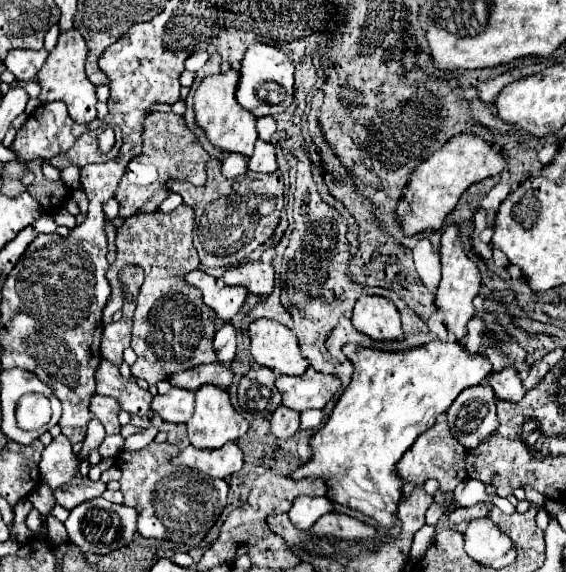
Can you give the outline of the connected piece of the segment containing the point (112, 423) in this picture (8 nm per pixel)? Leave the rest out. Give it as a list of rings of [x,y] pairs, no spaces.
[[[94,396],[92,398],[92,412],[94,416],[104,424],[104,430],[106,430],[106,436],[110,434],[118,434],[120,430],[120,422],[118,422],[118,406],[116,402],[112,402],[112,398],[106,398],[106,396]]]

